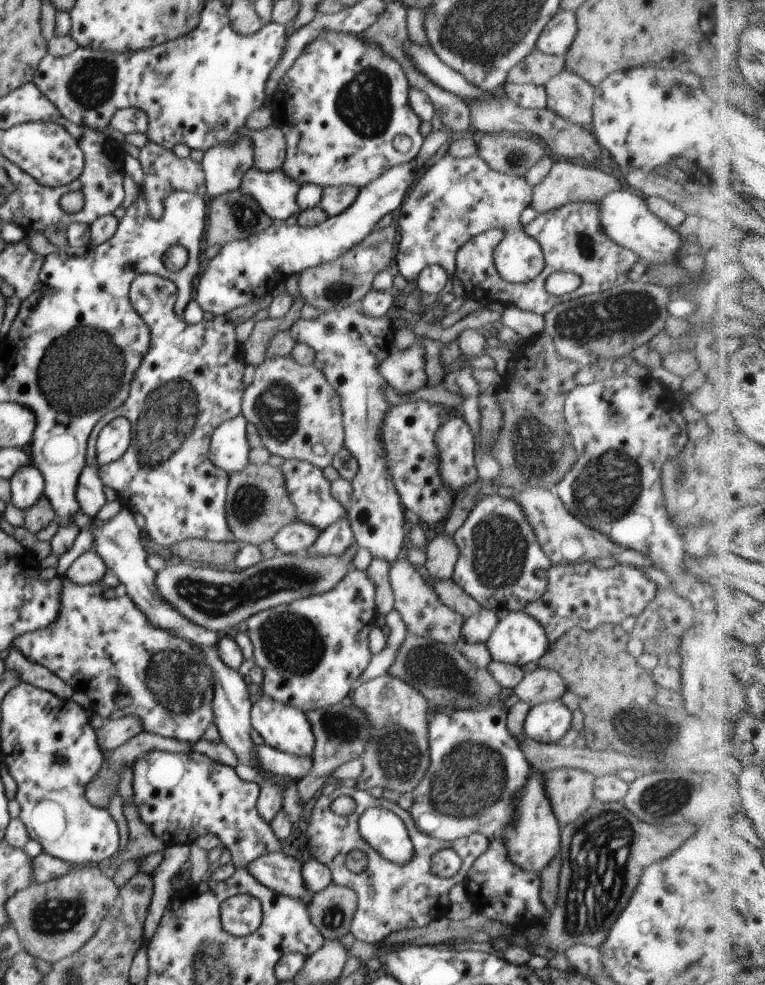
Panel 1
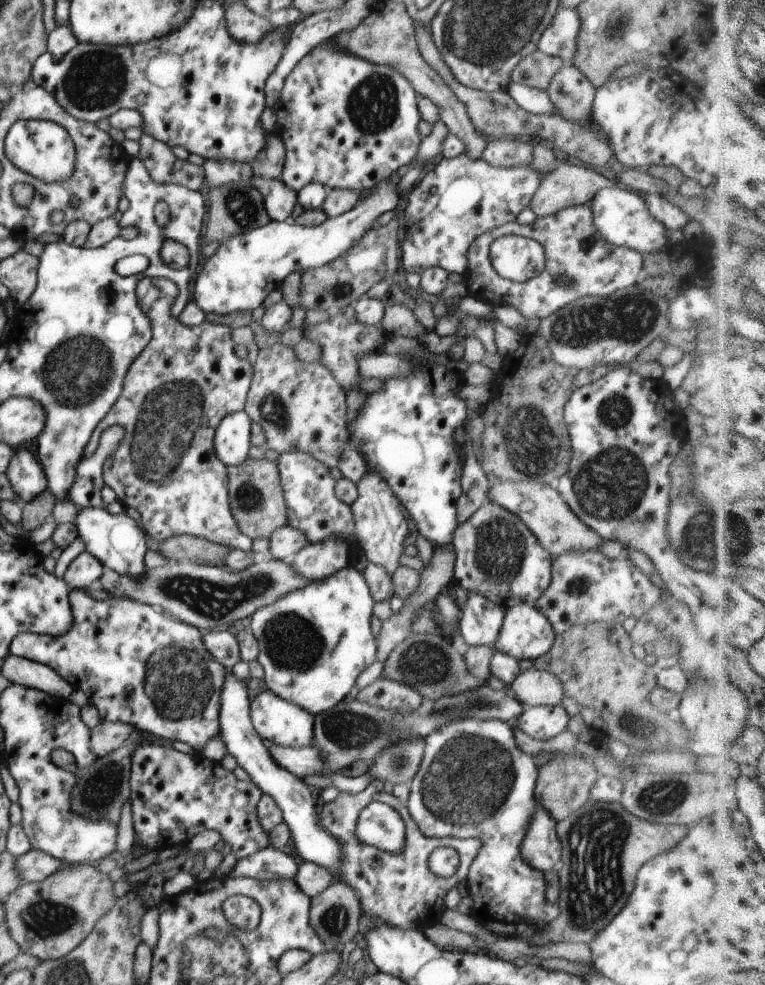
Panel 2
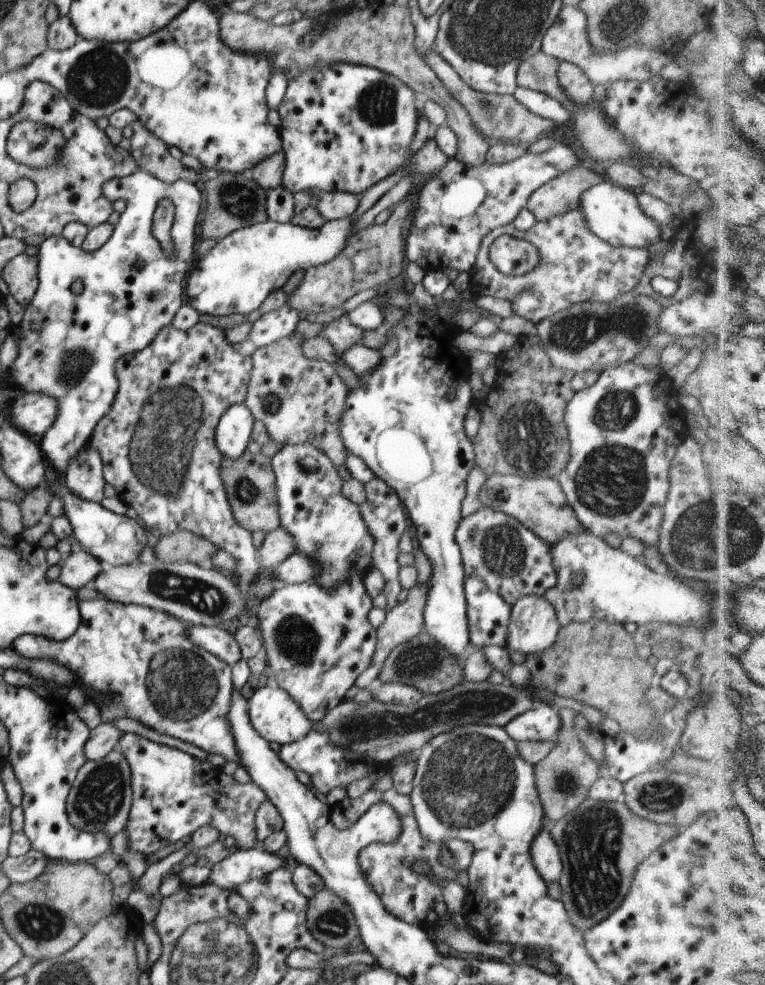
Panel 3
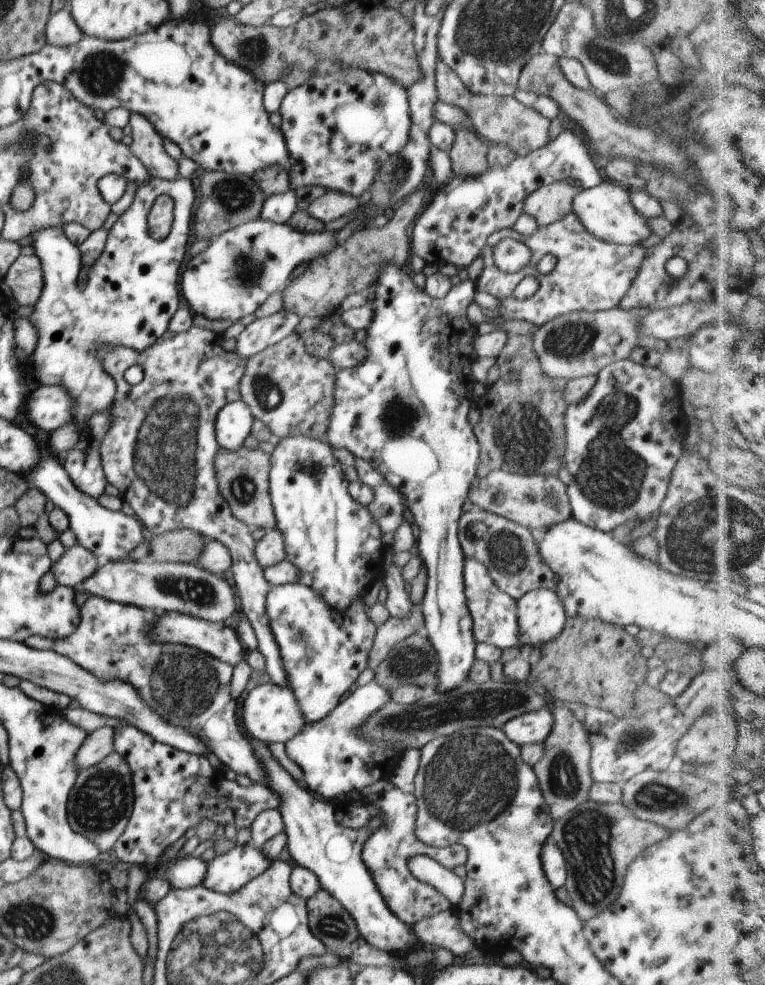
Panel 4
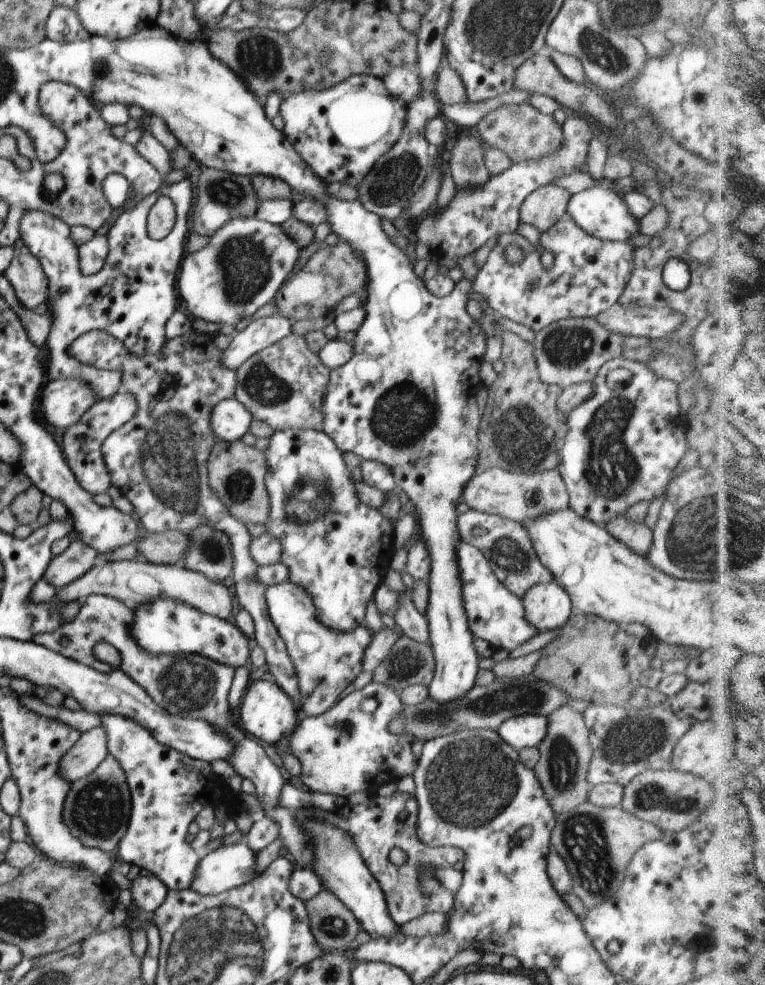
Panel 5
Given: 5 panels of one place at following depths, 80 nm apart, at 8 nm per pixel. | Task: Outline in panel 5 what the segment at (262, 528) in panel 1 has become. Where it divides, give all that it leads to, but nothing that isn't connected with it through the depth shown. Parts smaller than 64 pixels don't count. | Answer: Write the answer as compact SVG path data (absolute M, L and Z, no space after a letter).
M215 440L210 457L207 459L208 484L212 492L220 498L228 512L244 525L262 523L266 525L270 502L264 478L266 475L265 452L243 444L241 440L227 442Z

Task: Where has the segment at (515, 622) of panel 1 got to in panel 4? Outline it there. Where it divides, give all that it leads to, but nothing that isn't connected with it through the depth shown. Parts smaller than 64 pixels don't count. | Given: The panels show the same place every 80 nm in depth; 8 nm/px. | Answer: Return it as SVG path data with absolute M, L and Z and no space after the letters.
M538 588L529 591L517 601L519 644L540 647L551 642L562 633L568 614L560 594L552 588Z

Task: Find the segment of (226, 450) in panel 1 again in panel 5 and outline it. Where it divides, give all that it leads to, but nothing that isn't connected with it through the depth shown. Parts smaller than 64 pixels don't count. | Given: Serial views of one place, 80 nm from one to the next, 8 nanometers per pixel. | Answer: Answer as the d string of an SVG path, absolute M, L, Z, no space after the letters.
M226 398L212 408L210 418L217 439L235 442L249 431L253 417L238 400Z

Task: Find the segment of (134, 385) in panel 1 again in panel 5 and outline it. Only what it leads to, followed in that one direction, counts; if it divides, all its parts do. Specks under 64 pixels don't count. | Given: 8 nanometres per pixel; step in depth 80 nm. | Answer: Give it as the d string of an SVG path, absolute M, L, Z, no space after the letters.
M92 330L83 336L78 336L70 347L71 355L82 365L91 365L100 370L120 370L122 372L122 391L134 394L138 410L124 426L114 430L102 444L102 456L106 462L106 468L112 485L120 489L124 497L132 504L134 517L140 519L142 526L151 533L160 533L168 530L180 530L190 532L200 524L209 523L220 531L228 534L232 544L234 568L232 578L236 582L236 596L242 608L246 608L254 620L255 634L253 644L258 644L266 654L266 664L273 680L292 698L296 707L298 718L303 717L302 692L298 686L296 668L292 658L288 656L286 644L280 638L274 624L268 617L264 592L266 586L258 584L254 580L258 565L250 556L251 536L247 526L234 518L228 508L222 504L220 498L212 492L208 484L207 459L210 457L215 444L215 433L211 424L212 408L226 398L235 398L236 394L236 370L228 370L220 364L222 351L214 345L214 335L205 335L196 331L188 332L184 336L178 336L174 340L166 339L160 352L148 354L148 356L132 356L120 340L108 335L108 332Z

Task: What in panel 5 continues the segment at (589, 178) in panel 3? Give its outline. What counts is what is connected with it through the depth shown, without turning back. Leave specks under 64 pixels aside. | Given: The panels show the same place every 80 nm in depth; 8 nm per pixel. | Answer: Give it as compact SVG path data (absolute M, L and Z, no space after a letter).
M556 184L534 190L520 208L522 224L532 224L540 233L548 231L556 222L567 216L571 194Z

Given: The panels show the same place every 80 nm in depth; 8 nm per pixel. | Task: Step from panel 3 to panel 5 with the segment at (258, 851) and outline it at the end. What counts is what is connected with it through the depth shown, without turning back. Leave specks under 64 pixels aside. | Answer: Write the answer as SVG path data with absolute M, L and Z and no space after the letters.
M245 841L221 846L200 855L190 889L198 895L214 896L251 882L256 876L256 853Z

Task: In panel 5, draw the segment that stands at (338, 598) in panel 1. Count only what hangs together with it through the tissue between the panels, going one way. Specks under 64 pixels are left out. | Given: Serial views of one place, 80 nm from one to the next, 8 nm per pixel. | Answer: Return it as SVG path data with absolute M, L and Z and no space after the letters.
M290 581L269 585L264 596L268 617L284 640L288 656L296 668L298 686L302 692L300 706L304 710L303 716L320 716L336 704L346 686L363 672L362 656L372 641L372 632L365 622L352 632L336 632L323 626L317 619L316 607L308 592Z

